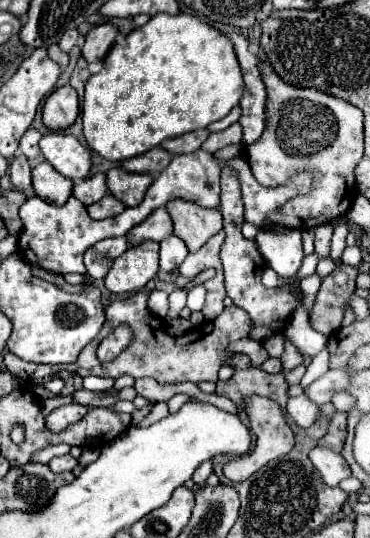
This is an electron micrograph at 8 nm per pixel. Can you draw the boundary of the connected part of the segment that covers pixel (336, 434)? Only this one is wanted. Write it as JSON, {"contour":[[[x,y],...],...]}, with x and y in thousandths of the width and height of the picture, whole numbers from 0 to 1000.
{"contour":[[[903,764],[903,771],[892,771],[886,779],[892,779],[886,805],[865,816],[865,827],[897,831],[908,838],[924,838],[930,835],[930,783],[935,783],[935,768]]]}

